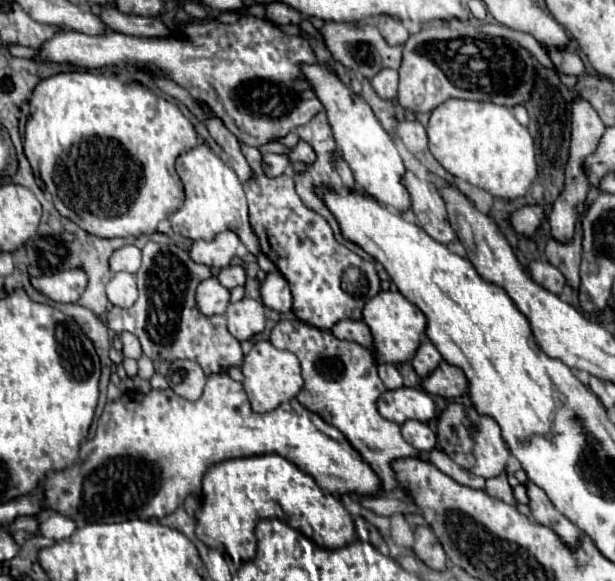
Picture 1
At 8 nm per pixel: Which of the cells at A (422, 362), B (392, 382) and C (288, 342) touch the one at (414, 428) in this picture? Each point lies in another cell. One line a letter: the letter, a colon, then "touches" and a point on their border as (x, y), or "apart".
A: apart
B: apart
C: touches (408, 442)

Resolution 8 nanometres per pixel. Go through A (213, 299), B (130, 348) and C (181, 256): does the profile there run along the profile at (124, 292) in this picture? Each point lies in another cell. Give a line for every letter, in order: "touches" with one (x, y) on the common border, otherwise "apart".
A: apart
B: apart
C: touches (134, 301)

